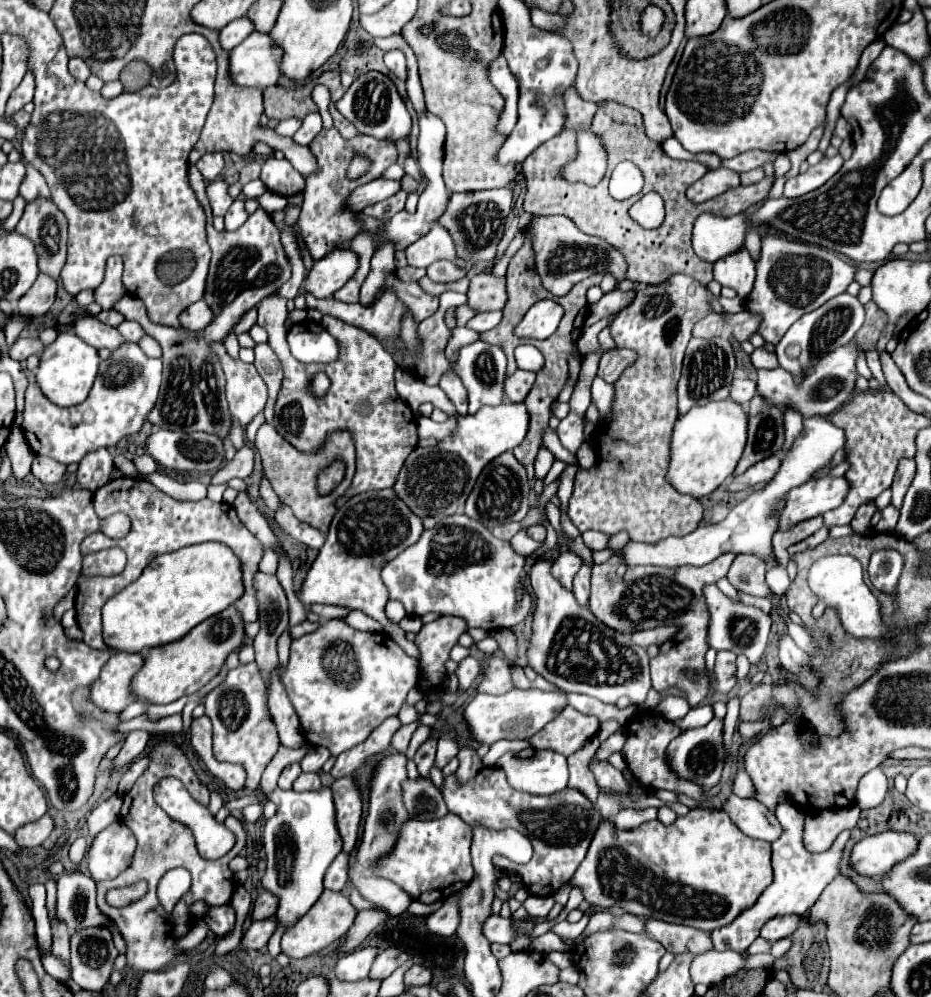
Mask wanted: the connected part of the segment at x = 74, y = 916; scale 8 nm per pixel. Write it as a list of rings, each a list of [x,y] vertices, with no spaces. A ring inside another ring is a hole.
[[[65,871],[57,881],[57,915],[67,923],[69,933],[109,925],[109,917],[95,903],[95,881],[79,871]]]

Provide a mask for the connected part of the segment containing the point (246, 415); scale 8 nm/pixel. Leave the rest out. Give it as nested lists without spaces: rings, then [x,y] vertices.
[[[213,343],[213,349],[217,351],[227,377],[229,411],[241,423],[241,427],[247,427],[251,419],[265,407],[267,385],[259,377],[255,365],[233,361],[223,343]]]

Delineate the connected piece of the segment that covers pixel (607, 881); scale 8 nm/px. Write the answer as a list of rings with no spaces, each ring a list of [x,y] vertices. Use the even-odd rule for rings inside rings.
[[[691,809],[687,815],[677,817],[675,823],[663,825],[661,821],[647,821],[637,829],[615,829],[611,821],[601,821],[595,837],[591,839],[587,857],[571,877],[571,885],[579,887],[585,901],[595,907],[619,907],[625,913],[649,917],[647,935],[657,939],[669,953],[693,953],[701,955],[711,951],[711,937],[703,931],[729,925],[737,915],[755,905],[759,895],[773,881],[771,869],[771,843],[757,841],[743,835],[725,811],[715,809]]]

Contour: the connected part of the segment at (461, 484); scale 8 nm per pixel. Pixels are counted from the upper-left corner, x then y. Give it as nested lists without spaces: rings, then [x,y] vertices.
[[[503,403],[497,407],[483,407],[475,415],[459,415],[451,435],[443,437],[435,447],[413,449],[409,453],[393,485],[397,497],[421,519],[429,515],[439,521],[441,517],[461,513],[485,465],[501,453],[513,451],[525,439],[527,425],[529,413],[523,403]]]

